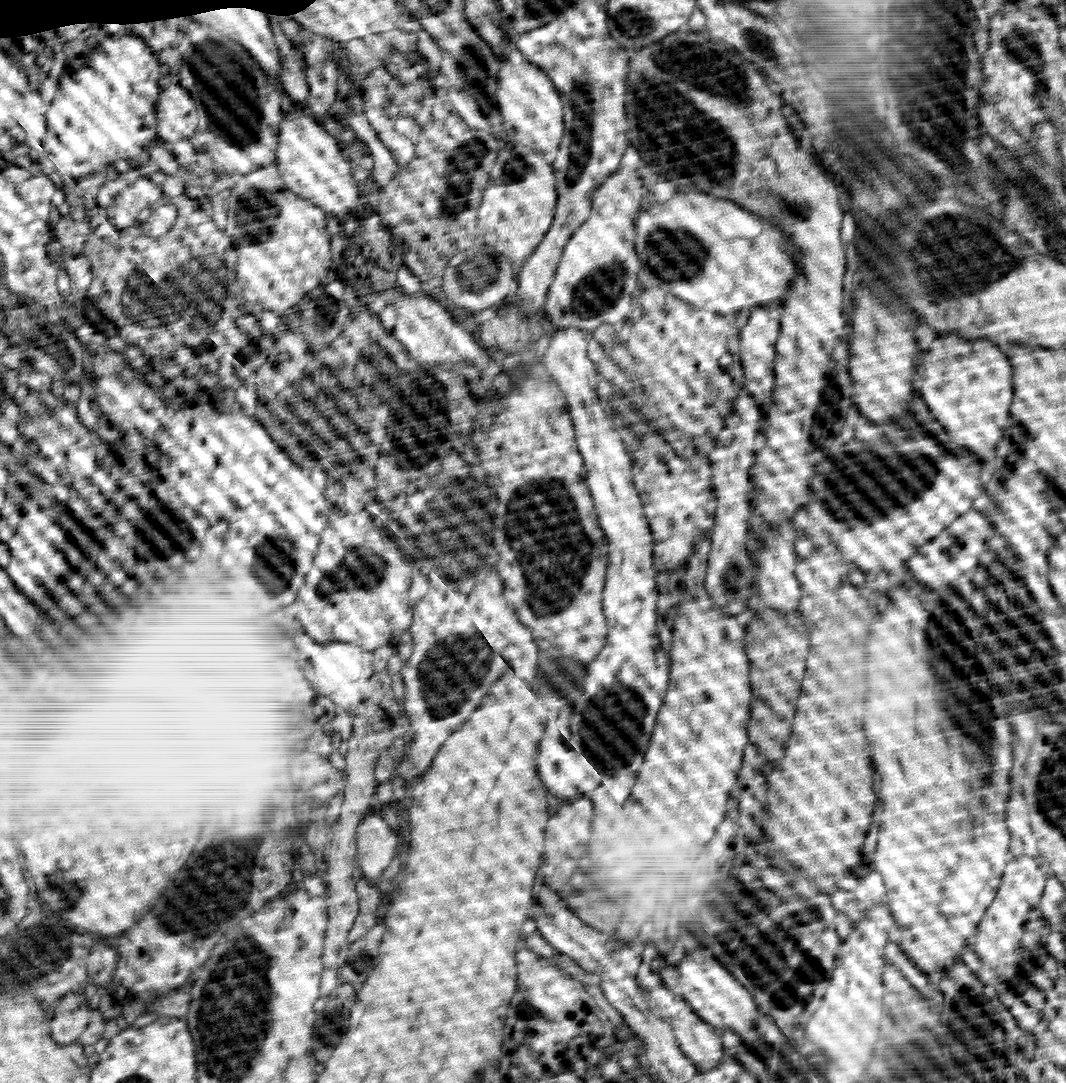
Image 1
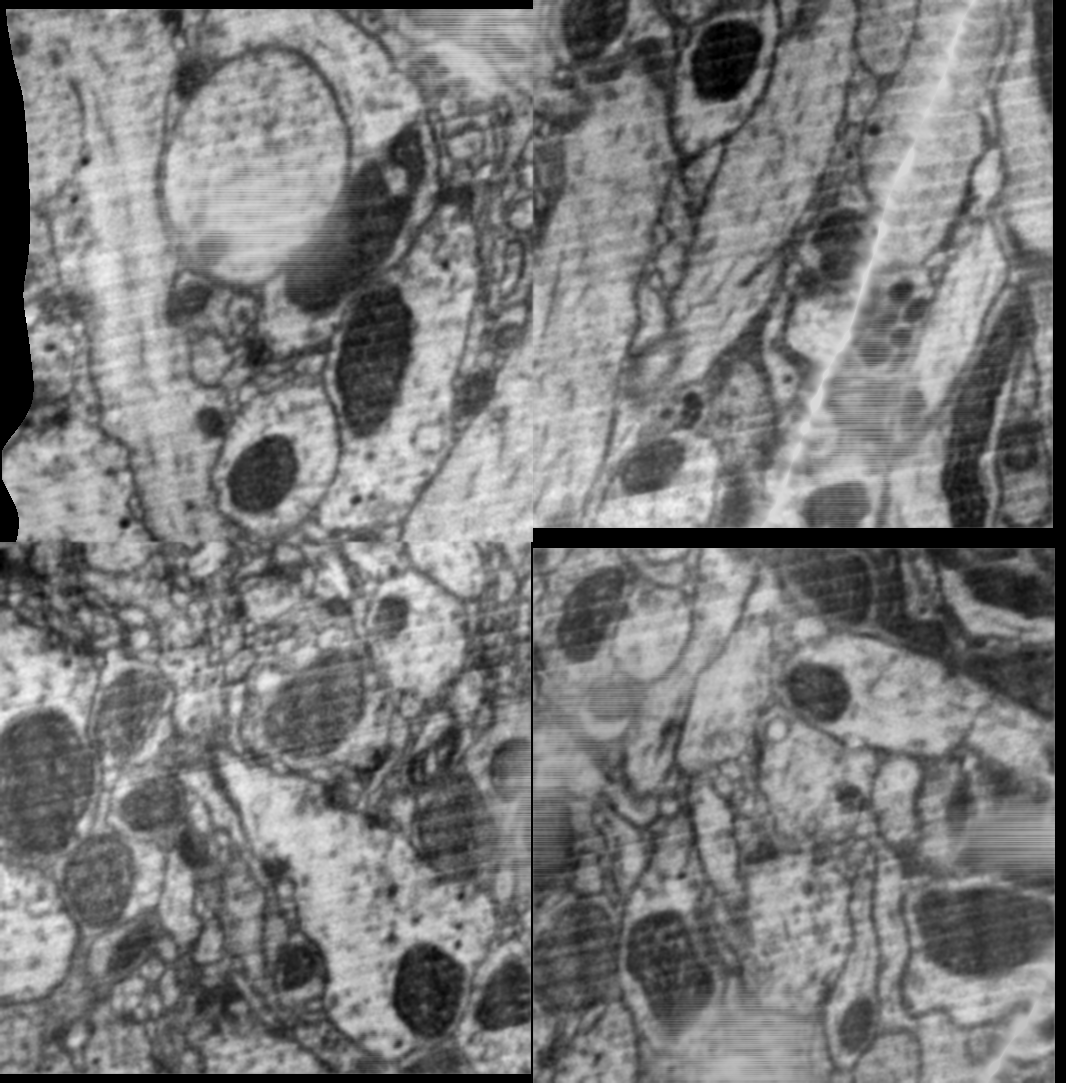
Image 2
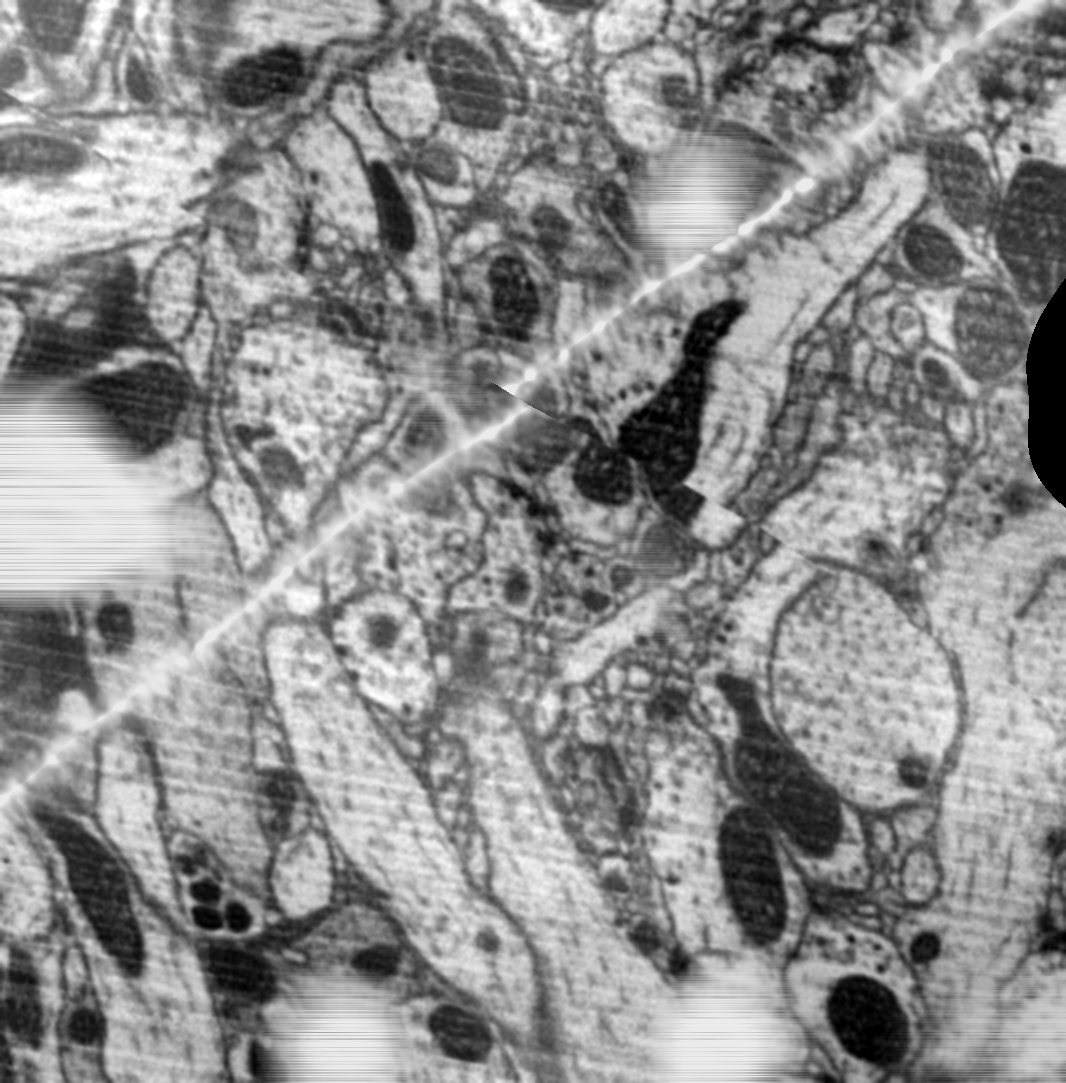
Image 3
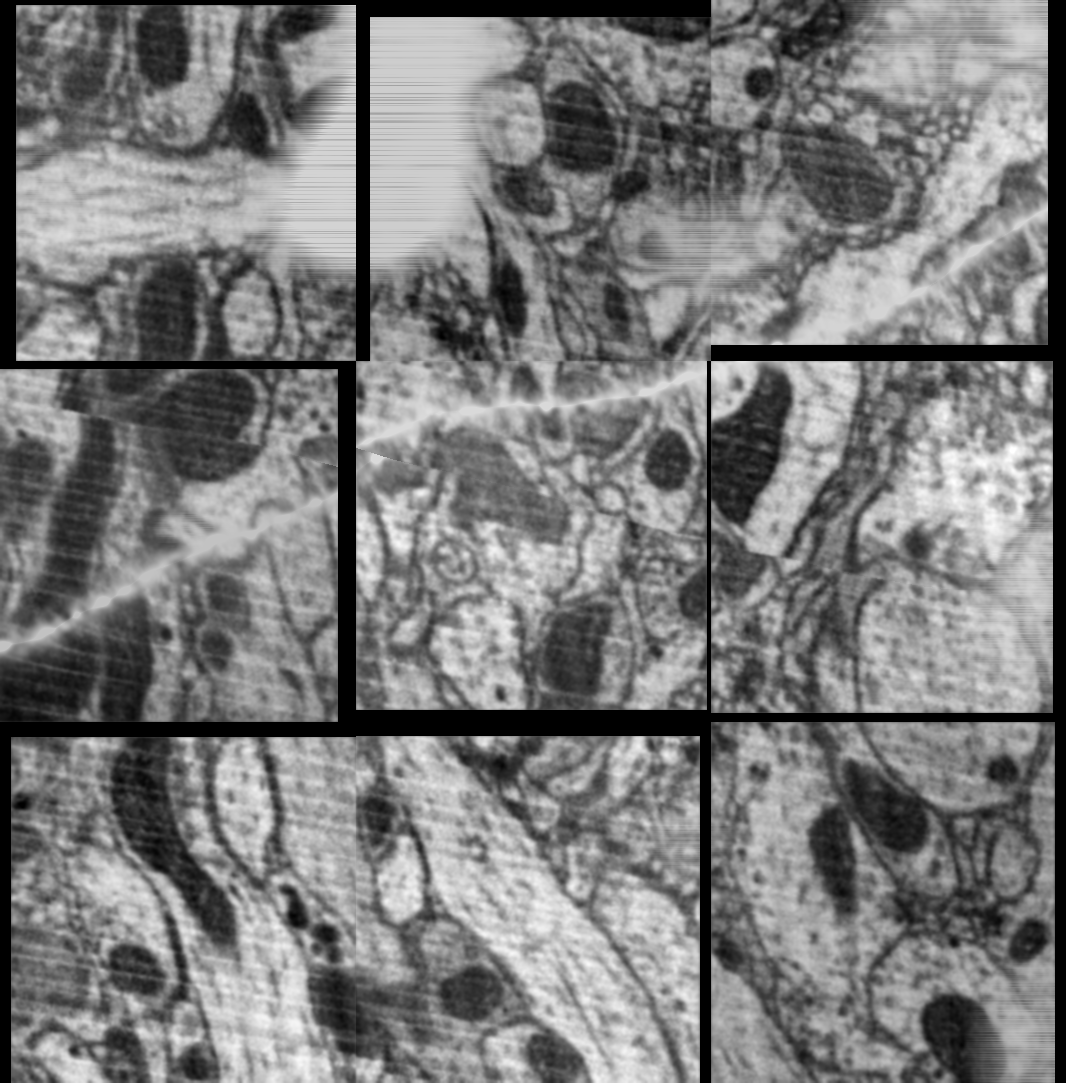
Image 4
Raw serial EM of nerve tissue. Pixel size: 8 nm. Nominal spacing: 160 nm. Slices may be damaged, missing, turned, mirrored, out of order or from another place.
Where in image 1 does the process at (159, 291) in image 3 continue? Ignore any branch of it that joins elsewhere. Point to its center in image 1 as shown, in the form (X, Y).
(757, 340)

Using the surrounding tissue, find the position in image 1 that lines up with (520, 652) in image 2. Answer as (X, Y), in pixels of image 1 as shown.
(376, 242)

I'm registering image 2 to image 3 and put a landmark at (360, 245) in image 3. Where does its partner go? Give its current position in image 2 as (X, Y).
(697, 780)

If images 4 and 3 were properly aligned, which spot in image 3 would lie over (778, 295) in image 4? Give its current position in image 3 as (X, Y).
(719, 282)

